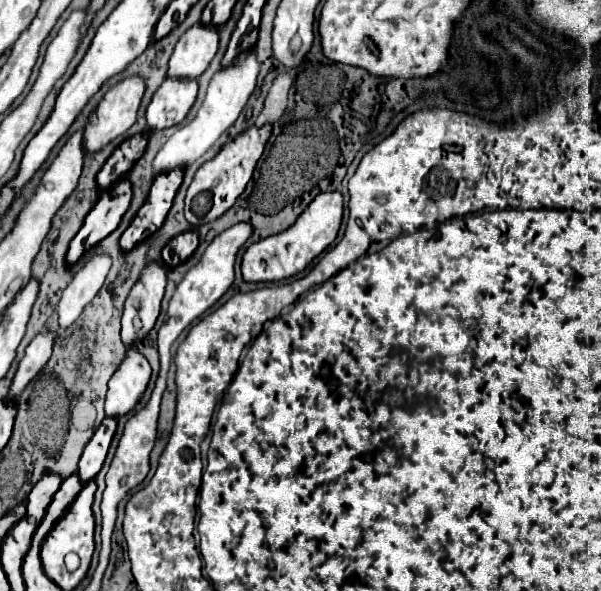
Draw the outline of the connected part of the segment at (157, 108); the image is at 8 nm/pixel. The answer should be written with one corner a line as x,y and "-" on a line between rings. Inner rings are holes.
166,78
164,84
152,96
152,102
146,110
146,124
150,132
166,130
178,126
186,120
194,100
198,84
196,80
178,80

